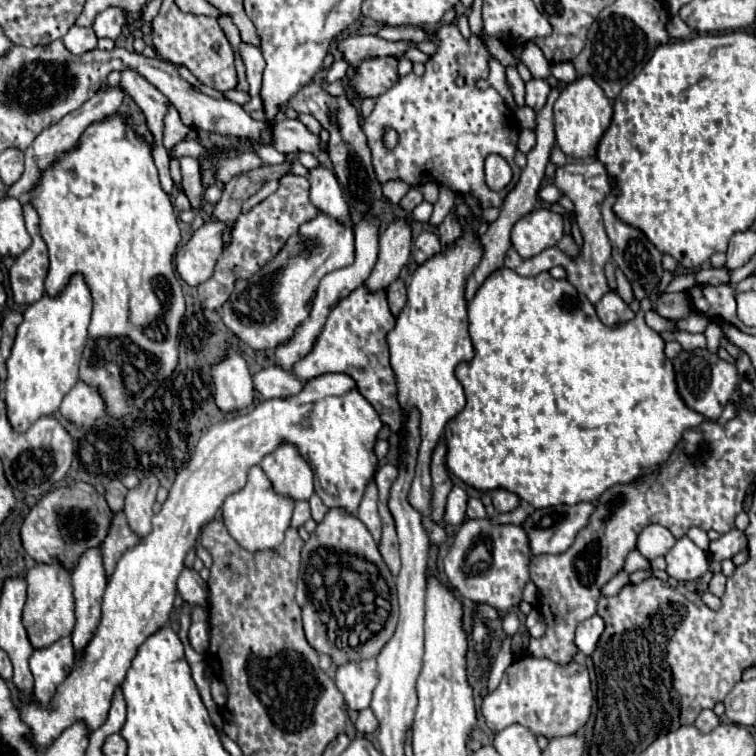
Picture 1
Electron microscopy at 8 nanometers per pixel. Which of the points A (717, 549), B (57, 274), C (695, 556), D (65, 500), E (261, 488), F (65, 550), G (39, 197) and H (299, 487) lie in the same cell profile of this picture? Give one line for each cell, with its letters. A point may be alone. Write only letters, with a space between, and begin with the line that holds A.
A
B G
C
D F
E
H

